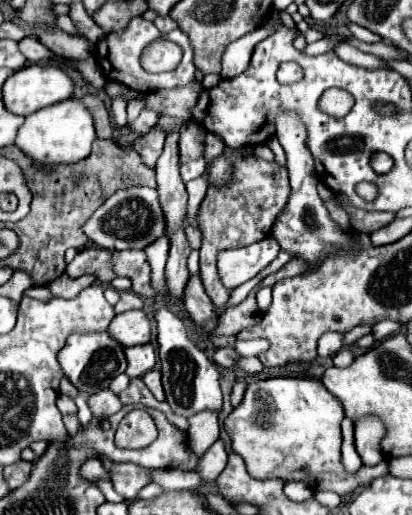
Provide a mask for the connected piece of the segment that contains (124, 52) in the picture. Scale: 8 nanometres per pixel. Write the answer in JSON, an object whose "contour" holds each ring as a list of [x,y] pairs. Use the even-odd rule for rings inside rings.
{"contour":[[[133,17],[127,25],[125,31],[119,31],[119,33],[109,33],[105,35],[99,43],[97,43],[97,63],[101,65],[103,73],[107,79],[111,81],[119,81],[129,87],[129,89],[135,89],[139,93],[153,93],[153,91],[161,91],[161,89],[171,89],[171,87],[181,87],[181,85],[187,85],[191,83],[195,77],[193,77],[193,49],[189,47],[189,37],[181,31],[181,29],[175,29],[167,35],[163,35],[153,21],[145,21],[143,17]],[[159,37],[165,37],[169,41],[175,41],[183,47],[183,59],[179,63],[179,67],[175,71],[169,71],[169,73],[147,73],[145,69],[141,69],[139,65],[139,57],[141,57],[141,51],[147,43],[151,43],[153,39],[159,39]]]}

